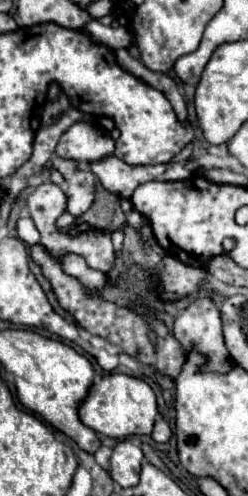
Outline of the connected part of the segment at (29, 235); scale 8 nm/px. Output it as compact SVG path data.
M19 219L17 221L17 233L19 233L19 239L29 243L29 245L39 245L41 243L41 235L35 229L31 219Z

